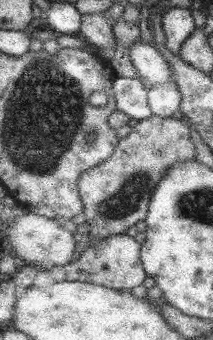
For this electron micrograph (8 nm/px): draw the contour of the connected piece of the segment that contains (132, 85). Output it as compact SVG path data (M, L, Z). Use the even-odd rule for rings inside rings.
M116 77L113 90L118 102L118 110L128 114L137 121L154 115L148 101L148 90L139 77Z

